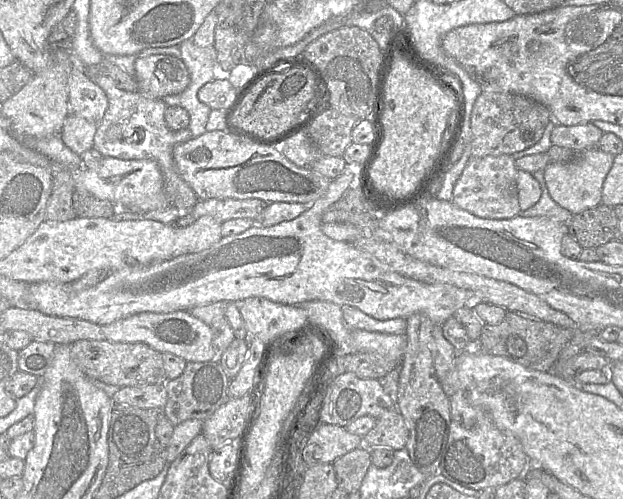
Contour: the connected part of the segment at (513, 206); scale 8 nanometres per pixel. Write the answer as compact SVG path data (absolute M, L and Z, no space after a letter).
M510 154L471 157L454 186L451 202L480 218L513 218L521 212L516 186L517 172L515 159Z

